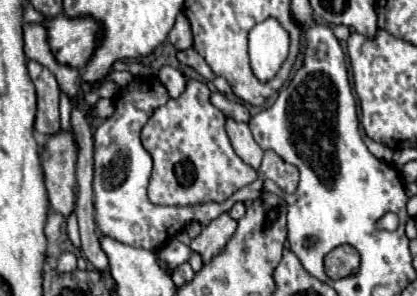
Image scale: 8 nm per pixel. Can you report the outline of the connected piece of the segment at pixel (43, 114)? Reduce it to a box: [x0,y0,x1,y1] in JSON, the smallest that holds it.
[28,60,60,134]

